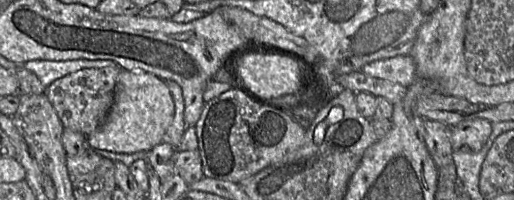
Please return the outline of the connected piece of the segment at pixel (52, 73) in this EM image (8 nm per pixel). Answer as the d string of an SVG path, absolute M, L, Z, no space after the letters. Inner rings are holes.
M30 60L23 64L25 68L34 73L40 82L47 87L55 80L85 68L103 68L108 66L116 66L110 60Z

